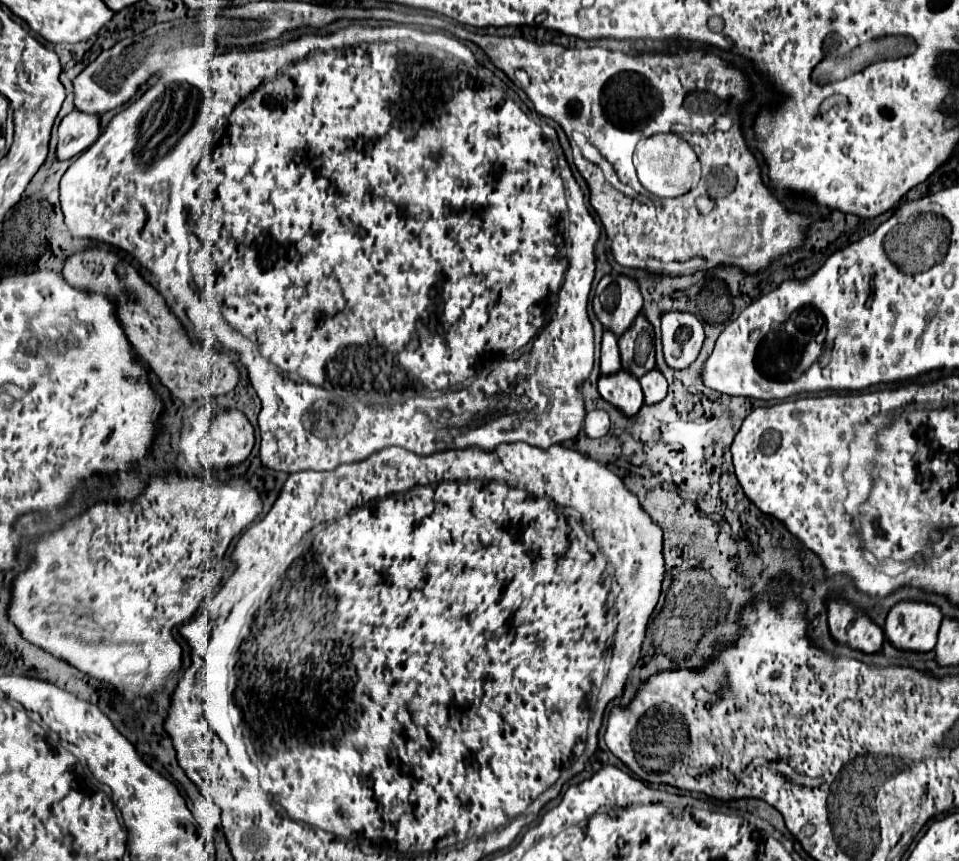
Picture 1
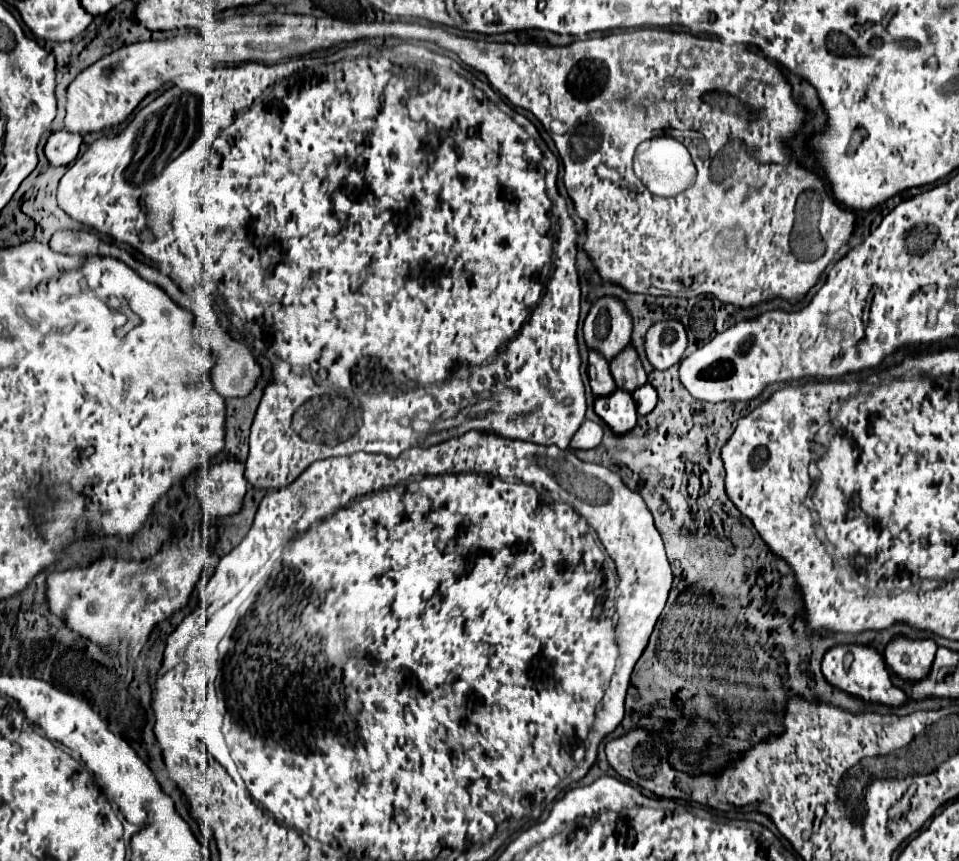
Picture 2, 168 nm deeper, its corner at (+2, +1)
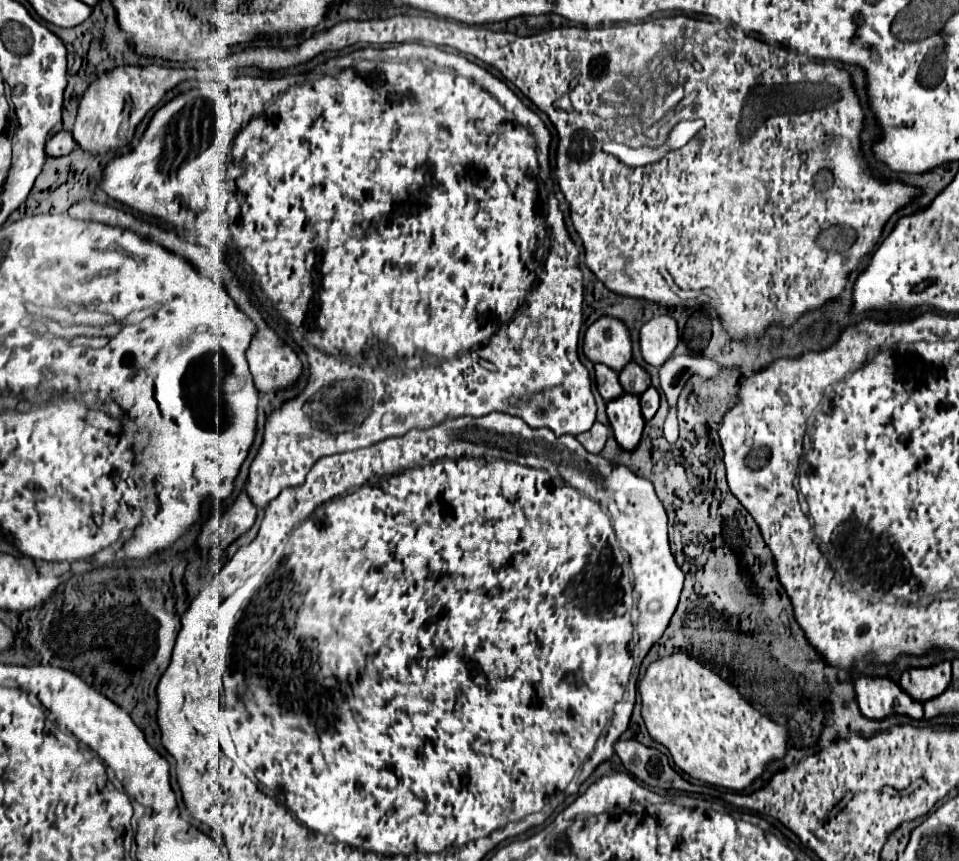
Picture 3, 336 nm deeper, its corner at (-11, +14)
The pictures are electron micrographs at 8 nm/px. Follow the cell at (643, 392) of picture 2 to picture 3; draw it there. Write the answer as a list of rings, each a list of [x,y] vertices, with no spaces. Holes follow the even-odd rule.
[[[650,387],[648,391],[644,391],[640,395],[640,405],[642,405],[644,419],[650,419],[658,411],[658,405],[660,405],[660,393],[658,393],[658,389]]]

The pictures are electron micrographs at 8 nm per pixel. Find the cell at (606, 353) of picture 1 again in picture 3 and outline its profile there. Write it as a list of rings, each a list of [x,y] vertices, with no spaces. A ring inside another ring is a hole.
[[[602,363],[594,365],[596,369],[596,387],[600,391],[600,395],[604,397],[604,401],[610,401],[610,399],[616,399],[624,393],[620,381],[618,381],[618,373]]]

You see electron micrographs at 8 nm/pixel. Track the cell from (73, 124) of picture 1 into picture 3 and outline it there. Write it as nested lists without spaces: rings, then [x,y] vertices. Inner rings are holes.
[[[62,129],[58,133],[54,133],[48,141],[46,141],[46,155],[52,155],[52,157],[60,157],[60,155],[68,155],[72,149],[76,149],[76,141],[72,137],[70,131]]]

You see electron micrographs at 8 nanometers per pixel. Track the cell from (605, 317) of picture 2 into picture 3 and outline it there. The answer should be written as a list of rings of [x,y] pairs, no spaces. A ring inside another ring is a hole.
[[[600,317],[584,335],[584,353],[592,363],[604,363],[610,369],[620,371],[632,359],[628,325],[618,317]]]

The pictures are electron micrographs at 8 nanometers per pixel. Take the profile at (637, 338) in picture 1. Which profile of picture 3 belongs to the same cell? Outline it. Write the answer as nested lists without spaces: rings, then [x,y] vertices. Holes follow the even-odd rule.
[[[630,361],[622,371],[620,371],[620,383],[624,385],[626,393],[644,393],[650,387],[650,373],[642,369],[638,363]]]

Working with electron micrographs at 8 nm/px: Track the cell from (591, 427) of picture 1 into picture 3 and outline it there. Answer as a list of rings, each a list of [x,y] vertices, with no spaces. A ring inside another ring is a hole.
[[[596,421],[588,433],[582,433],[582,435],[576,437],[576,439],[578,439],[590,453],[600,453],[602,447],[604,447],[604,443],[606,443],[606,439],[608,439],[608,427],[606,427],[604,423]]]

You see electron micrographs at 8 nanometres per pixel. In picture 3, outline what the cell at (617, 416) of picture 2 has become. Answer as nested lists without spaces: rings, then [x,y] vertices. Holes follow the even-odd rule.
[[[624,393],[622,397],[606,403],[606,413],[620,447],[632,451],[638,445],[644,429],[640,397],[634,393]]]

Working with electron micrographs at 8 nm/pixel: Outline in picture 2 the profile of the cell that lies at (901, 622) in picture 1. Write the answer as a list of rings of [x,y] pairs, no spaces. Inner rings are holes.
[[[899,636],[887,646],[885,664],[899,678],[919,682],[931,672],[935,652],[937,646],[933,640],[905,640]]]

